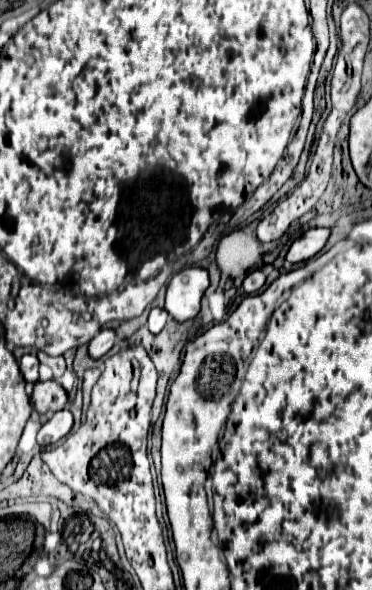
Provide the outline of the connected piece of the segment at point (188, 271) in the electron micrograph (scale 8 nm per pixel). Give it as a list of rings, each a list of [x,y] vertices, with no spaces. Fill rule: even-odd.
[[[184,268],[172,276],[166,290],[166,310],[176,322],[196,318],[202,294],[208,288],[208,272],[204,268]]]

